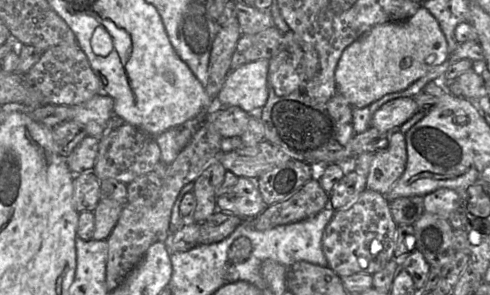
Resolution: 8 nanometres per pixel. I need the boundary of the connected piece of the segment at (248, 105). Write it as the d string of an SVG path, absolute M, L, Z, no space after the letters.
M260 59L231 70L215 105L238 106L247 113L261 109L269 96L268 68L269 60Z

